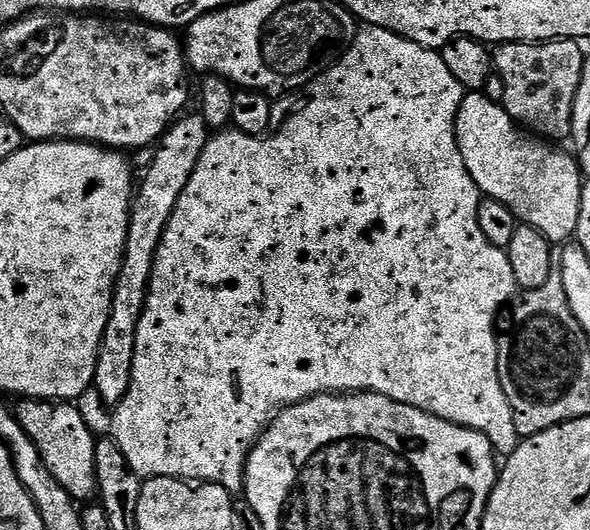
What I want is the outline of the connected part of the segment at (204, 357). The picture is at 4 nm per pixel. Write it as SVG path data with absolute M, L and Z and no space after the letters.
M368 26L357 33L356 38L348 45L347 52L329 70L319 74L309 86L302 87L291 96L281 97L273 105L272 120L275 126L267 136L244 135L238 129L225 128L209 137L206 148L202 152L202 160L198 164L194 176L190 176L190 184L186 184L186 192L182 192L182 196L170 216L170 224L166 224L162 244L156 253L154 272L146 296L146 308L142 312L142 320L138 324L138 340L134 352L130 388L124 399L120 401L119 406L111 411L112 431L110 431L110 437L113 442L118 444L118 448L122 448L122 456L126 456L126 462L130 464L132 471L141 480L178 478L193 484L213 482L216 486L226 488L230 492L243 491L244 472L249 465L250 455L253 453L256 443L259 442L260 435L268 429L274 415L286 406L297 406L300 402L319 394L351 394L353 392L381 394L390 400L398 400L402 404L422 408L422 412L430 412L456 426L465 426L471 430L482 432L490 440L492 447L496 449L497 455L507 456L519 448L522 436L514 424L514 412L510 408L510 400L506 400L506 392L502 392L502 380L498 376L500 344L497 334L498 319L501 317L500 309L504 305L507 307L513 301L518 287L514 280L514 268L510 268L507 250L500 250L494 244L490 244L490 240L486 240L486 236L482 236L482 228L478 228L478 204L482 195L480 189L474 184L470 172L466 172L462 152L458 152L456 143L456 117L465 93L462 84L458 84L458 80L454 80L450 68L446 68L446 60L440 50L431 50L422 44L414 44L386 28Z

